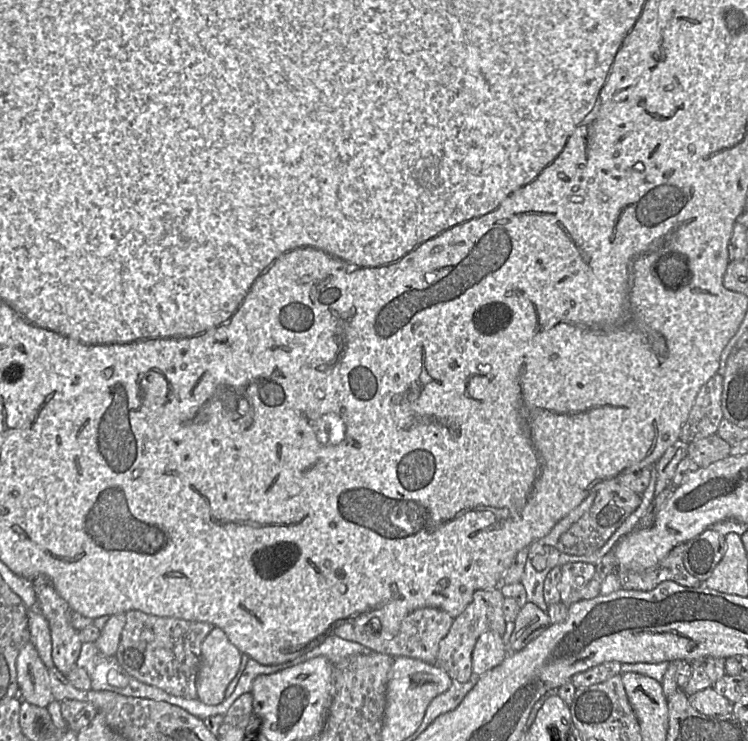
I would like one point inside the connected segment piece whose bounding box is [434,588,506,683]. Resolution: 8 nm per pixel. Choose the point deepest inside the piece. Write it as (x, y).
(484, 613)

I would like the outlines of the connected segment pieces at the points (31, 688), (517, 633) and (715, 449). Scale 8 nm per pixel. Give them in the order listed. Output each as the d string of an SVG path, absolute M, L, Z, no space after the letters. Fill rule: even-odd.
M30 641L19 651L16 671L22 700L39 707L47 707L53 700L49 672Z
M526 602L520 607L514 620L514 629L507 643L509 653L515 653L523 649L529 642L537 638L550 625L546 612L535 604Z
M717 434L695 440L688 444L687 456L698 466L705 468L730 455L731 445Z

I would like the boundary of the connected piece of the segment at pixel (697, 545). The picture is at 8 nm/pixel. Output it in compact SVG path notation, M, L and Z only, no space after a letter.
M707 529L685 543L684 565L701 582L707 580L726 551L725 536Z

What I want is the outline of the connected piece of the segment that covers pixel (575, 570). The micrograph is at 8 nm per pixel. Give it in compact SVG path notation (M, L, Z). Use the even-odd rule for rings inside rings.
M570 562L561 568L561 579L558 583L561 602L567 607L581 600L580 590L593 578L595 566L584 562Z

